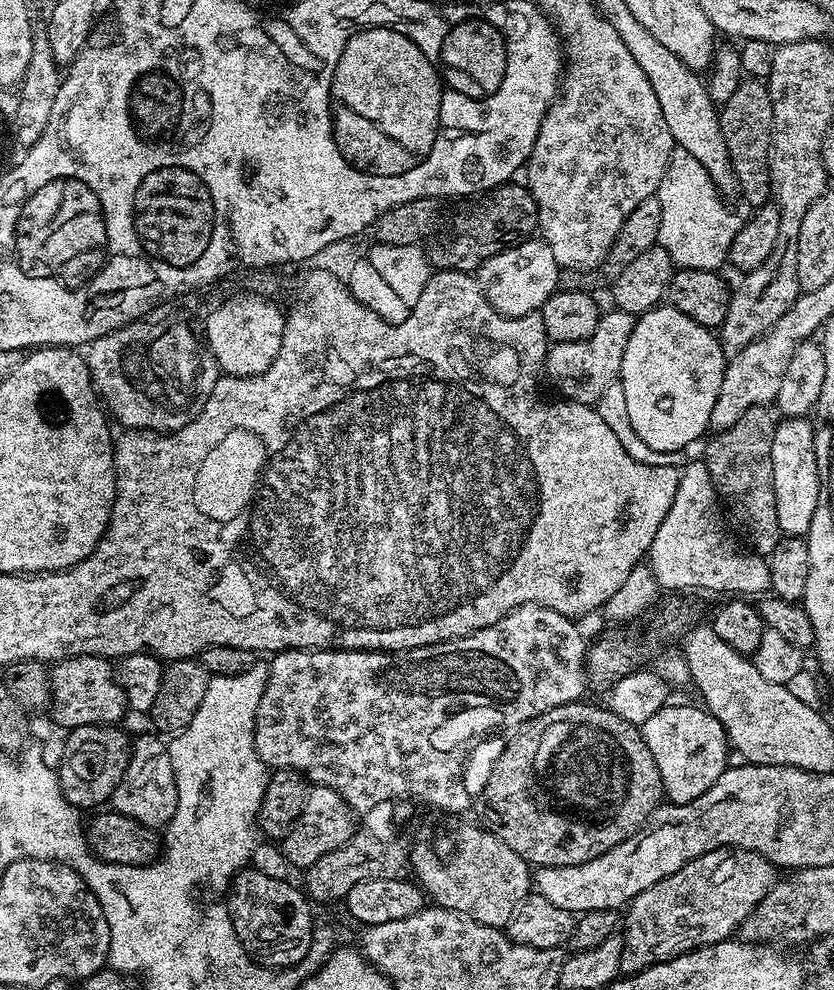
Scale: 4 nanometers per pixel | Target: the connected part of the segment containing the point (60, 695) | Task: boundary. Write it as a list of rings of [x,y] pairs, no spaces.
[[[74,656],[57,660],[51,665],[50,677],[52,687],[52,699],[50,713],[52,720],[56,724],[61,724],[65,730],[90,726],[91,724],[116,724],[126,713],[124,703],[124,692],[120,689],[120,681],[117,673],[114,671],[107,659],[103,656]]]

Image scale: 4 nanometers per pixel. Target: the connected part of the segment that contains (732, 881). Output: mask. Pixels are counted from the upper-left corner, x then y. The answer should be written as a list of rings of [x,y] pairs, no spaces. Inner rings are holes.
[[[719,848],[713,852],[702,854],[698,858],[690,860],[688,864],[682,866],[680,870],[674,874],[667,876],[662,882],[658,882],[654,886],[650,886],[650,890],[639,892],[633,899],[631,904],[627,905],[626,913],[628,917],[623,917],[622,920],[622,935],[624,938],[624,949],[620,951],[620,971],[624,974],[635,974],[646,970],[652,964],[664,964],[668,960],[673,960],[675,956],[681,956],[684,952],[692,952],[695,948],[706,948],[711,945],[717,944],[720,940],[727,940],[737,931],[741,920],[748,916],[755,908],[756,903],[762,899],[764,895],[772,888],[774,883],[774,865],[771,860],[760,855],[759,852],[747,852],[745,848]]]

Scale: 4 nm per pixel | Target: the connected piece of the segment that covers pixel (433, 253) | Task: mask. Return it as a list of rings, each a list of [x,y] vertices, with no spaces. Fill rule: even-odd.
[[[509,182],[491,189],[465,212],[456,212],[432,232],[426,244],[431,267],[450,272],[475,273],[482,262],[529,239],[537,231],[536,203],[523,183]]]

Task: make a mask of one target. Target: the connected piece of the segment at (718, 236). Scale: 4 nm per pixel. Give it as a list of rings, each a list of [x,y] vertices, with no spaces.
[[[687,154],[673,155],[658,193],[662,218],[658,226],[659,247],[670,254],[676,268],[720,270],[725,267],[728,250],[738,227],[738,220],[728,213],[725,197],[714,186],[710,174],[698,162],[698,158]]]

